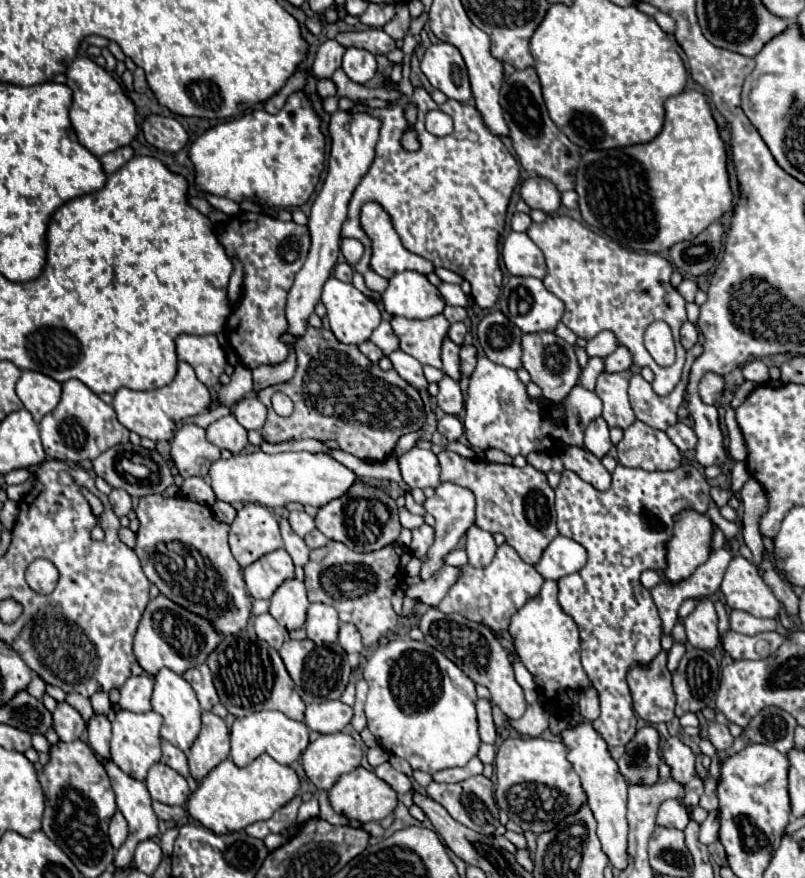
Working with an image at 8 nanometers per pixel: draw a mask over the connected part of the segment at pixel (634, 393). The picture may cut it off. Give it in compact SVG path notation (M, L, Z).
M698 343L688 351L682 379L668 397L656 395L652 391L650 383L642 379L642 375L632 375L628 395L630 395L630 405L632 405L638 421L646 423L652 429L660 429L660 431L666 431L670 425L674 425L678 421L676 409L684 401L684 391L686 391L686 385L688 385L690 367L696 361L696 357L700 357L700 353L702 353L702 345L698 345Z

